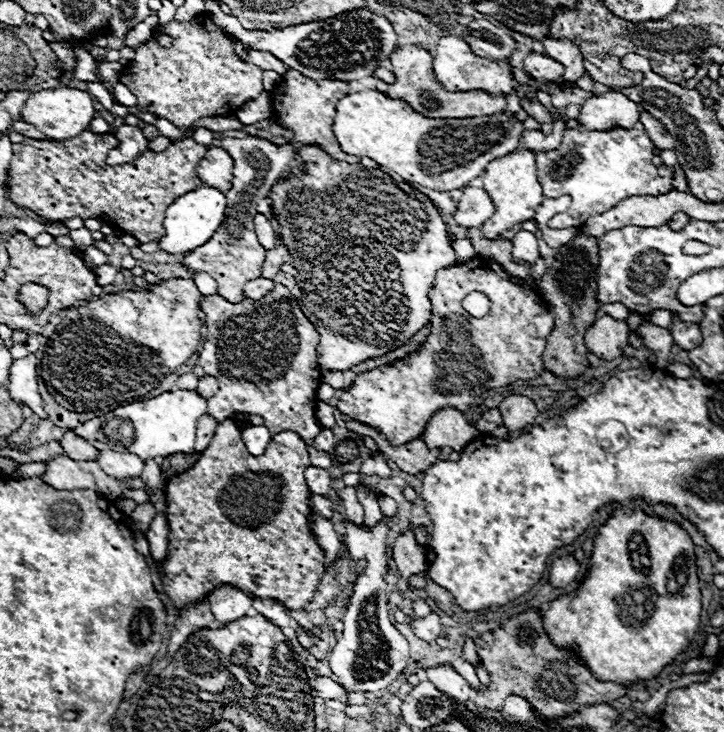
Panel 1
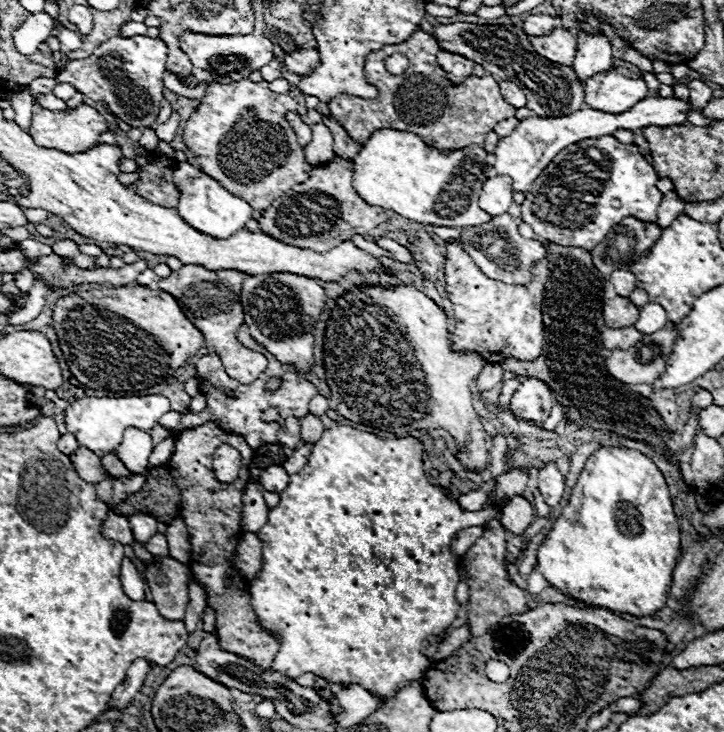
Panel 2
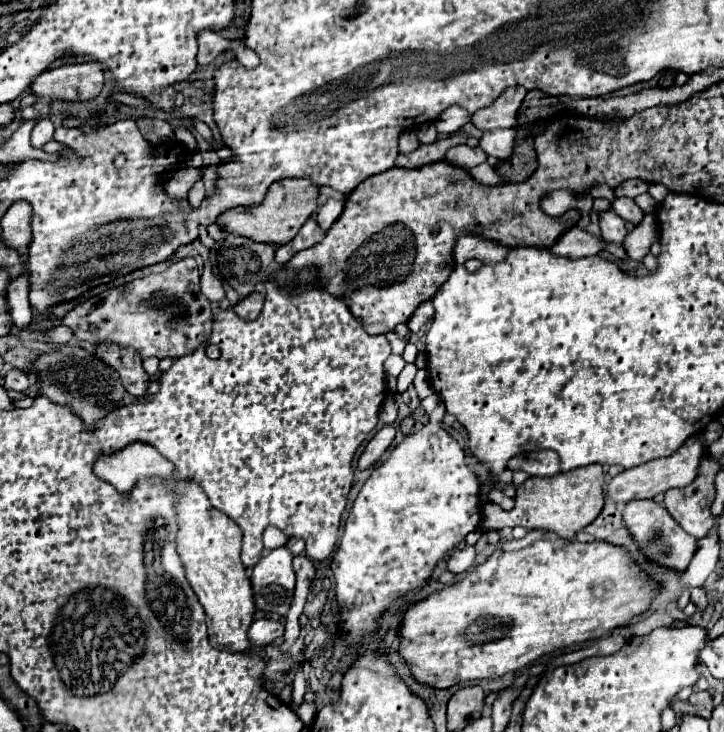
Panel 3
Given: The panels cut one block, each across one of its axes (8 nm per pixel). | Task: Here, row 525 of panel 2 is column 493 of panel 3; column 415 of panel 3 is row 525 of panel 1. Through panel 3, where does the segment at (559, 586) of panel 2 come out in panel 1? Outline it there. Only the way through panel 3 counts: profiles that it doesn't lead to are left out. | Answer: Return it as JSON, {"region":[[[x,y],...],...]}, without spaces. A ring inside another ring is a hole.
{"region":[[[622,506],[620,510],[614,510],[594,540],[592,564],[586,580],[574,594],[552,600],[542,614],[542,622],[552,644],[570,650],[580,662],[592,668],[592,674],[598,680],[632,686],[656,678],[688,648],[700,624],[700,598],[692,538],[674,522]]]}

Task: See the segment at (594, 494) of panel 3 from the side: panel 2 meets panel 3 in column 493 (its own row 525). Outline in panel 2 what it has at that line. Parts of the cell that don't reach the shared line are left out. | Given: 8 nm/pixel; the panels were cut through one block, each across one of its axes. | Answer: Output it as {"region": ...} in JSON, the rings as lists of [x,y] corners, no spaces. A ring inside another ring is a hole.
{"region":[[[522,496],[514,497],[502,514],[502,525],[514,534],[522,534],[536,520],[532,504]]]}

